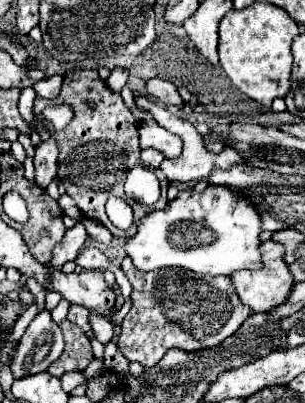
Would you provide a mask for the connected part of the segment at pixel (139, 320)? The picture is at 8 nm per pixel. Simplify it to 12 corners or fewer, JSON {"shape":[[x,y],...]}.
{"shape":[[122,270],[134,304],[118,346],[158,364],[218,346],[252,312],[230,276]]}

